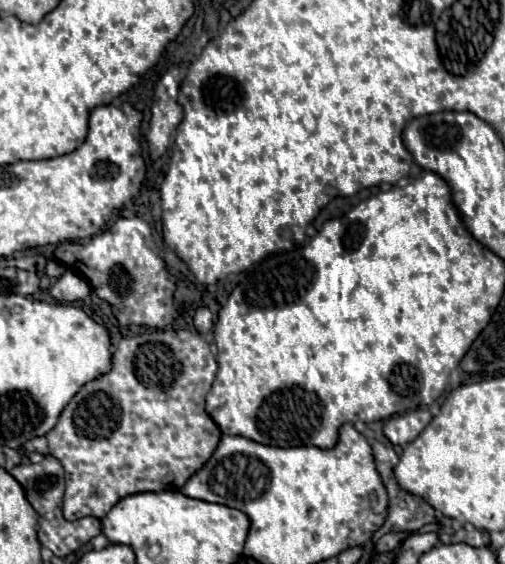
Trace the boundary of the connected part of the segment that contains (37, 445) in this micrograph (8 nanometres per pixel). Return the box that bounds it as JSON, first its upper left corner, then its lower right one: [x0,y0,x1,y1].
[23,438,49,454]

